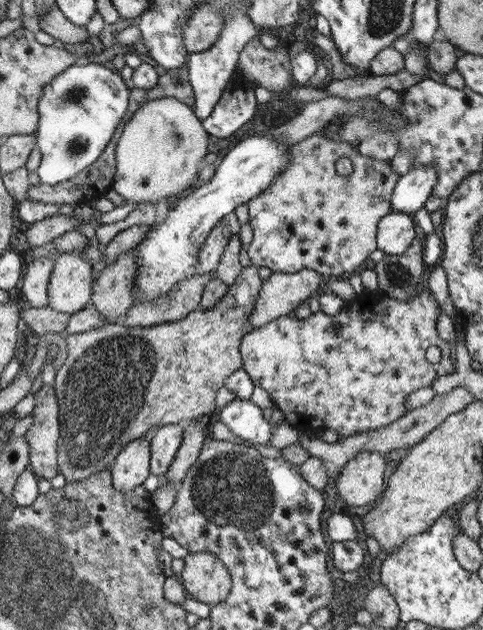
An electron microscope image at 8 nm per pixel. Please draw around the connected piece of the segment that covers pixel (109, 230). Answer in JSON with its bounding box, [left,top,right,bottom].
[94,204,156,246]

